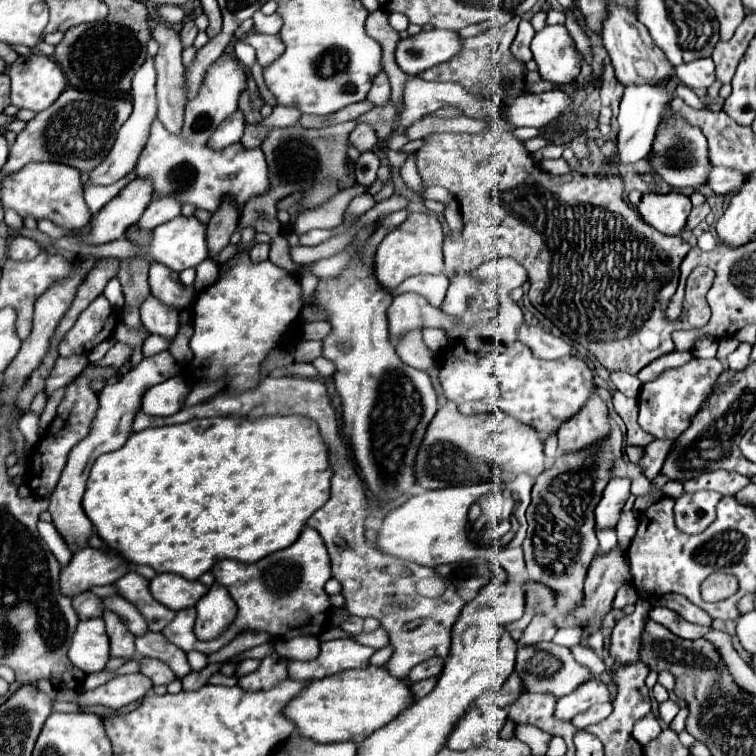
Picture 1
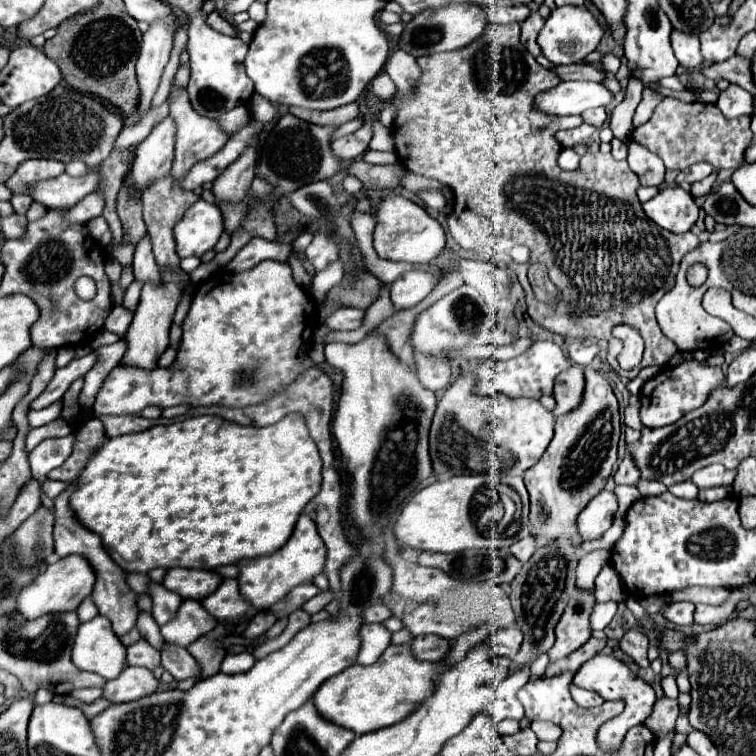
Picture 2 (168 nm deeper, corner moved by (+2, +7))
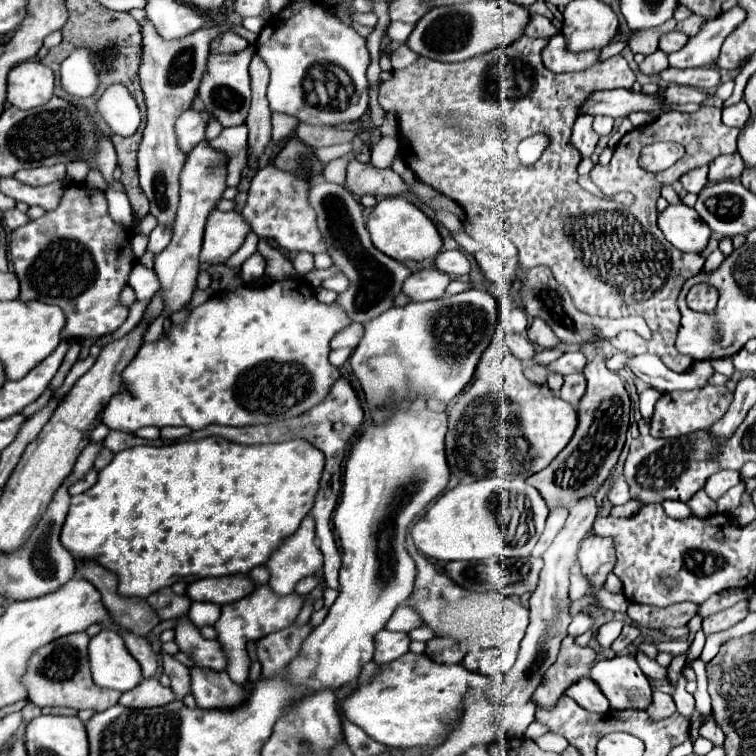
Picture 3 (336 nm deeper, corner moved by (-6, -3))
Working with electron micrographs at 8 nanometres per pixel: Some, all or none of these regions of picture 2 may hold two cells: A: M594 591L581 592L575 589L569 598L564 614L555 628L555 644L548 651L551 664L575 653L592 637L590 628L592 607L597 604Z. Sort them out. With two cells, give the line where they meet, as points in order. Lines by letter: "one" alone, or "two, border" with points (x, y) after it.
A: one

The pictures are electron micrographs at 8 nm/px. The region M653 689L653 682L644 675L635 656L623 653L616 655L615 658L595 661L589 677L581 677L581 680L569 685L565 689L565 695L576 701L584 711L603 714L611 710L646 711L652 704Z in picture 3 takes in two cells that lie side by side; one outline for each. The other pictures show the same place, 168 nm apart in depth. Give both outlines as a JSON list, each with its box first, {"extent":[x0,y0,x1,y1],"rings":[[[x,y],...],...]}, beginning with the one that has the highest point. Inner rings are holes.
[{"extent":[589,653,653,711],"rings":[[[623,653],[595,661],[589,678],[600,688],[613,711],[646,711],[652,704],[653,682],[644,675],[635,656]]]},{"extent":[565,677,611,714],"rings":[[[581,677],[581,680],[569,685],[565,695],[576,701],[584,711],[601,714],[611,711],[607,698],[589,677]]]}]

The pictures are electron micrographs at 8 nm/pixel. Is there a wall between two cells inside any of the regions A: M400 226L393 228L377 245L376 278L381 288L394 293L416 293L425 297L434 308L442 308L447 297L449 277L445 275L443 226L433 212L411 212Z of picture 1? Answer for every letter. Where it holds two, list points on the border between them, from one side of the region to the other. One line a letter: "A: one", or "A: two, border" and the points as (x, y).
A: two, border (443, 273), (424, 273), (409, 276), (394, 292)

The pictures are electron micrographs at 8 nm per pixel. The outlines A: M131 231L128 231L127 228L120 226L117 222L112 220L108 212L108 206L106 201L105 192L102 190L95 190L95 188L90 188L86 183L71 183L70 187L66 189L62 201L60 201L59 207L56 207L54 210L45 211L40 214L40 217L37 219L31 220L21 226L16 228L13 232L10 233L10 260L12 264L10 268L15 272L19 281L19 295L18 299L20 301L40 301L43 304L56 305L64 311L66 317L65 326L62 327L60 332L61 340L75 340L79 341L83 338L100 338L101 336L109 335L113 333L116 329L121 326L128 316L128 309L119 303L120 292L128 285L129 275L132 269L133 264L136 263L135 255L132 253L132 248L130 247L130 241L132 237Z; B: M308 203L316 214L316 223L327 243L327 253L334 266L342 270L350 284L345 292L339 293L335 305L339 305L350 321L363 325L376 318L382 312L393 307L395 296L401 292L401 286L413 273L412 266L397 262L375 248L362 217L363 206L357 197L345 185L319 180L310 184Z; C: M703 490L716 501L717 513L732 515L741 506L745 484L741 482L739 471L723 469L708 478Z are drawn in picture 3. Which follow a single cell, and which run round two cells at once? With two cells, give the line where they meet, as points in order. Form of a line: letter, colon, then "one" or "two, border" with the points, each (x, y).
A: one
B: one
C: two, border (740, 482), (730, 487), (717, 501)

